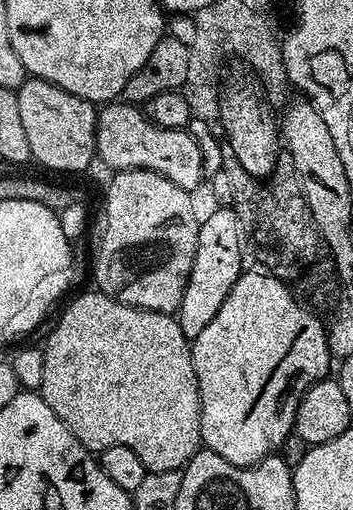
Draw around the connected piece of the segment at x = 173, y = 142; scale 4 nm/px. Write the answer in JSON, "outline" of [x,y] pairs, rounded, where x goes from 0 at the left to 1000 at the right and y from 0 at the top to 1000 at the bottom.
{"outline":[[[348,196],[309,200],[275,222],[272,227],[272,310],[295,316],[309,325],[309,335],[343,333],[422,333],[470,345],[504,369],[535,376],[555,376],[567,355],[584,349],[578,324],[572,322],[572,298],[550,275],[550,267],[533,263],[530,253],[496,255],[493,251],[459,251],[436,243],[408,222],[394,206],[365,204]]]}

